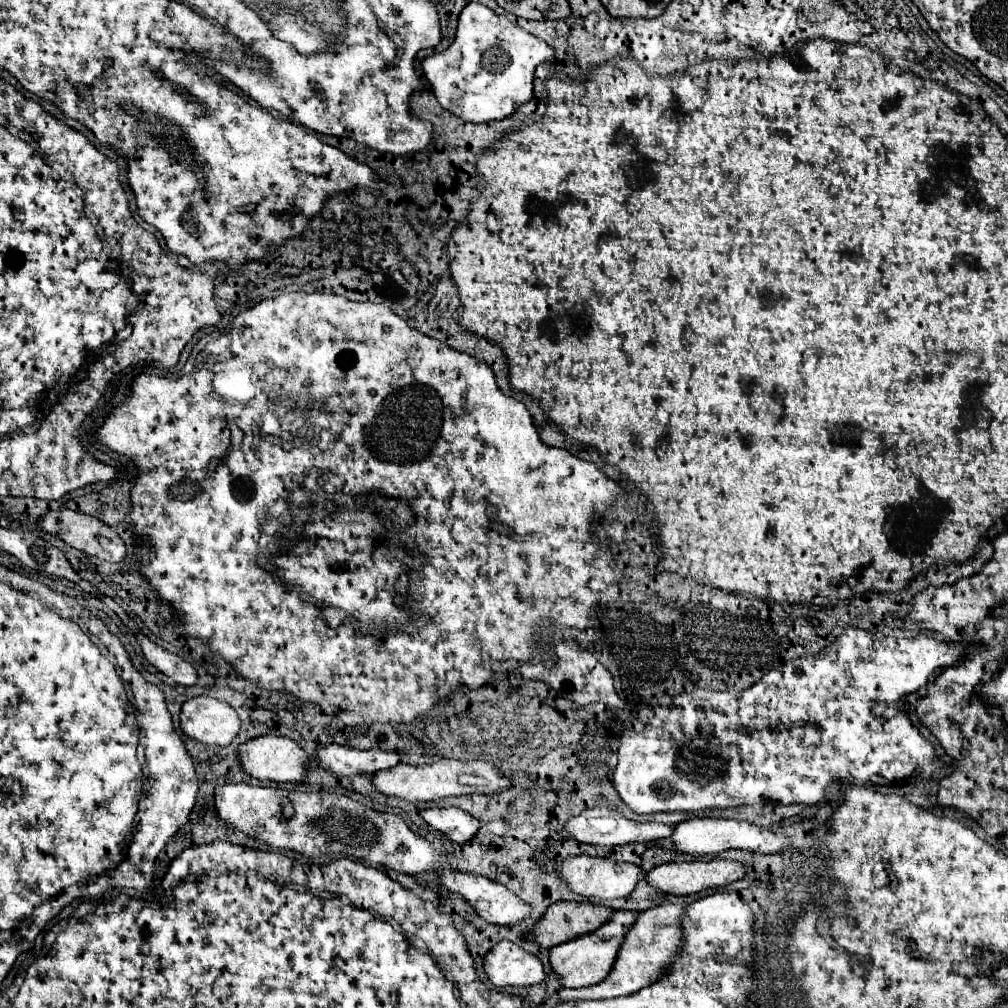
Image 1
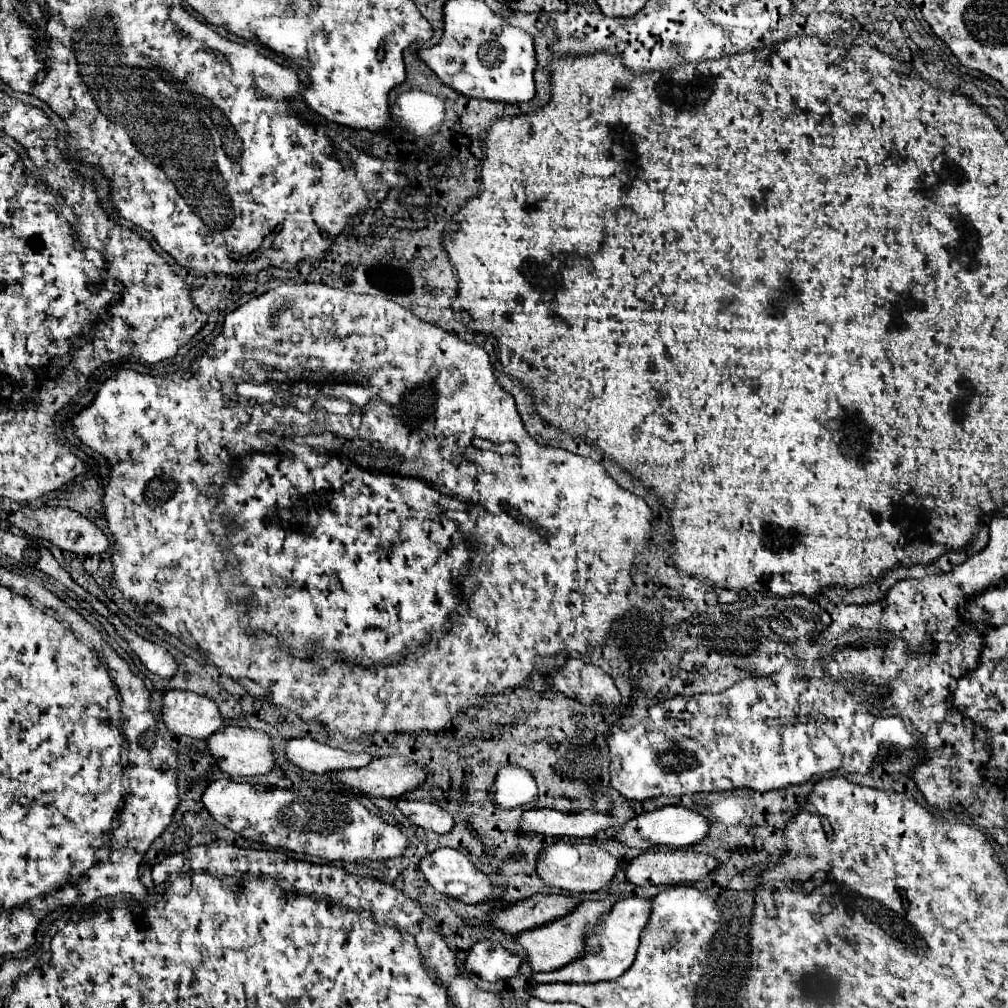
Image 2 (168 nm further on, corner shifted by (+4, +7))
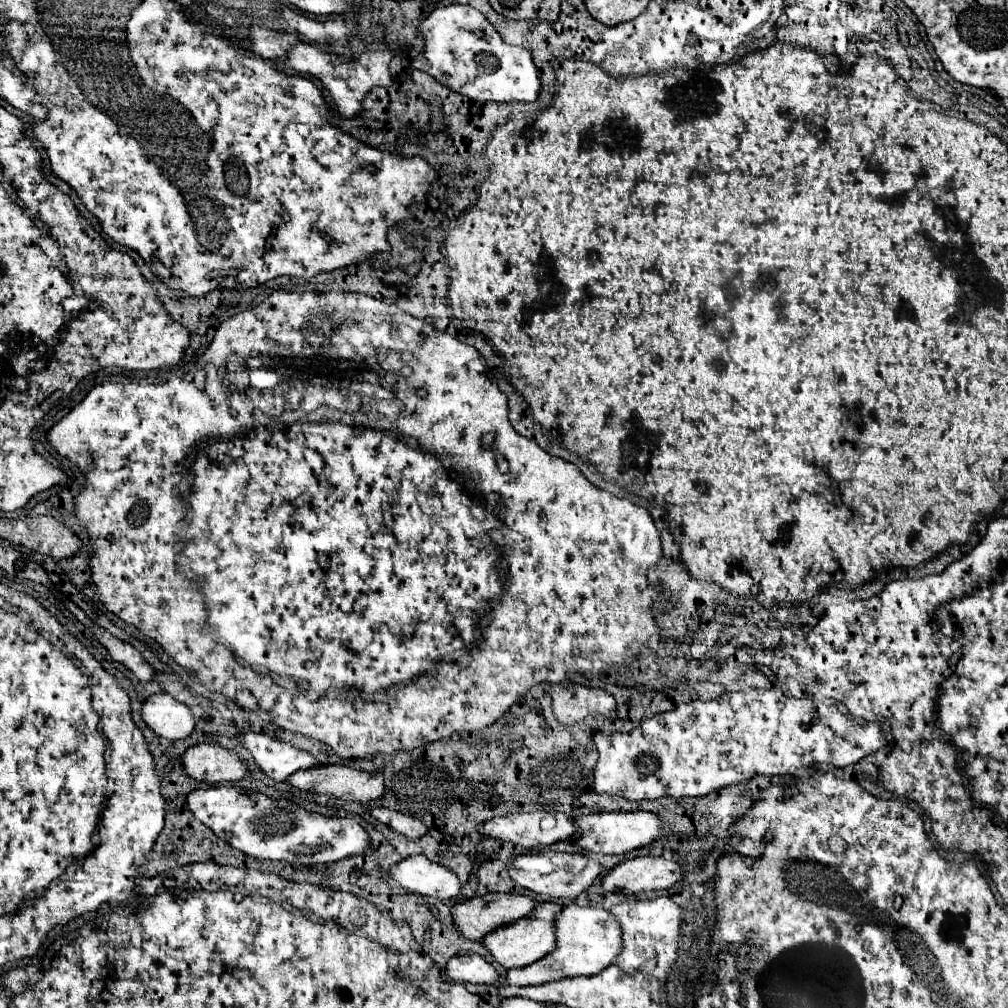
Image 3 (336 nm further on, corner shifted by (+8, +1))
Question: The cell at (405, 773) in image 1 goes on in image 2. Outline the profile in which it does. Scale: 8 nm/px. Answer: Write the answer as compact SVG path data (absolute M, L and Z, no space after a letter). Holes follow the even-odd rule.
M381 757L367 767L329 775L371 797L401 797L401 793L419 787L427 777L423 767L405 757Z

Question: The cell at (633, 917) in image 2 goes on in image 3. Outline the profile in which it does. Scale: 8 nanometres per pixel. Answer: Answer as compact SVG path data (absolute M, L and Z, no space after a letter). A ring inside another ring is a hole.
M575 903L565 905L561 915L557 915L555 935L557 951L553 951L553 955L547 955L545 959L539 959L537 963L533 963L533 967L511 969L505 977L509 985L525 987L543 985L565 977L593 977L605 971L605 967L613 965L623 949L623 931L619 921L607 909L601 907L579 907Z

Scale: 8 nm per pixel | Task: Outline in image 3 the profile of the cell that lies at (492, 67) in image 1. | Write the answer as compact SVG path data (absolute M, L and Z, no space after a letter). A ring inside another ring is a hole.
M447 5L435 9L423 23L425 51L411 63L435 77L441 85L473 101L535 101L539 95L539 71L531 53L523 47L507 45L487 17L469 5Z

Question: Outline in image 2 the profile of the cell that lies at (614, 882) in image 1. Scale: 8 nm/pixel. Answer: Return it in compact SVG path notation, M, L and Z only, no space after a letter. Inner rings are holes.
M557 841L547 845L539 859L537 859L537 875L549 885L549 887L559 887L571 893L583 893L583 891L599 891L603 885L607 885L615 871L619 867L619 861L599 849L597 845L585 845L585 843L567 843L567 841Z

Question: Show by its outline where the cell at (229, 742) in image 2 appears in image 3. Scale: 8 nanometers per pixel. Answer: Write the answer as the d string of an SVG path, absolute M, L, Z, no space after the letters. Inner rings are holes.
M199 743L185 751L183 755L185 771L209 785L219 783L235 783L249 777L247 763L233 751L217 745L217 743Z

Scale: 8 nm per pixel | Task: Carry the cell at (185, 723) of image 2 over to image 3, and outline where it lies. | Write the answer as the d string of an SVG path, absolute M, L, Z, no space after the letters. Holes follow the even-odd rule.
M167 693L151 695L143 703L143 721L159 737L165 737L169 741L185 739L195 729L195 717L191 709Z

